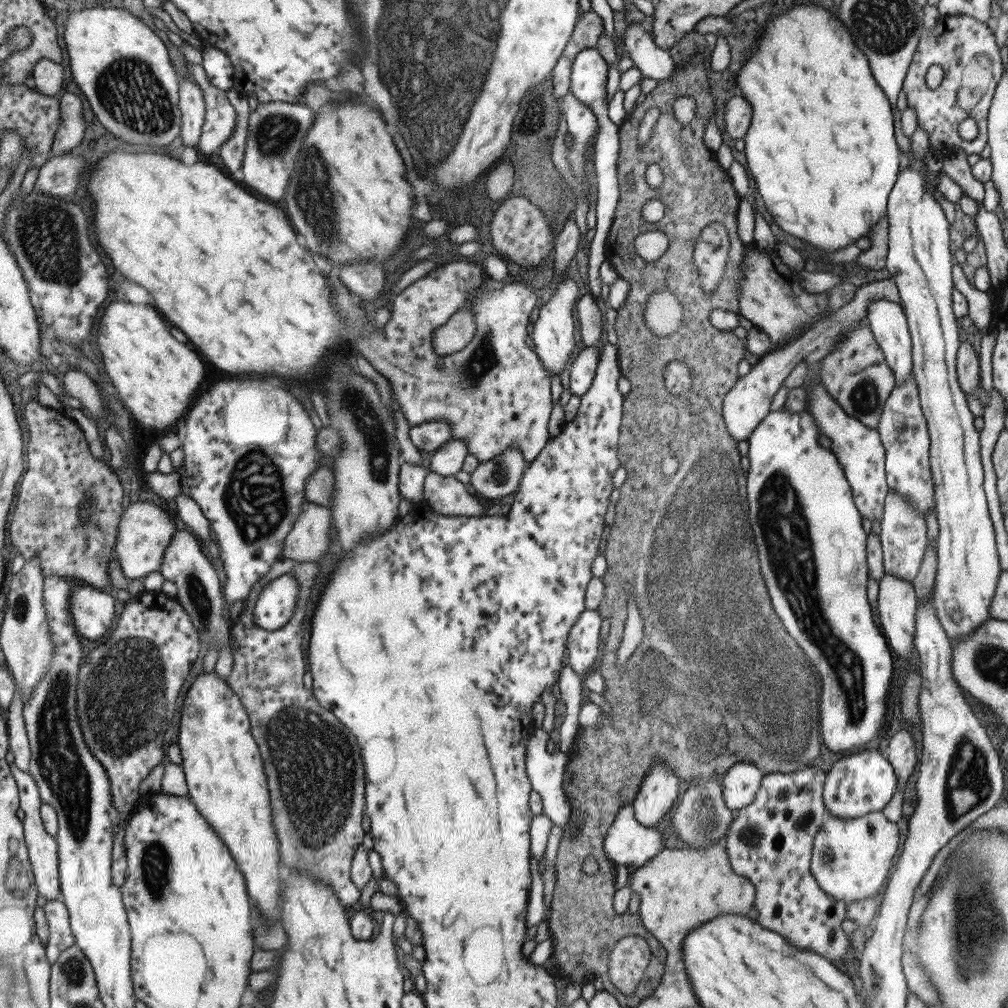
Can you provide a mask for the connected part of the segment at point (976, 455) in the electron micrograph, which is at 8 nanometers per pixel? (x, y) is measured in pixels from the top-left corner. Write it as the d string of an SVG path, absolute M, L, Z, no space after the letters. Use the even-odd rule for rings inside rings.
M909 166L903 169L893 183L886 200L887 255L885 269L897 287L900 305L906 318L911 343L913 379L918 390L918 401L926 420L929 437L928 461L933 483L934 509L938 524L936 540L936 573L932 586L936 619L945 631L950 644L962 639L989 618L989 601L1001 572L992 522L988 516L986 498L982 489L982 464L978 432L973 426L974 416L968 409L964 392L955 373L956 350L959 348L957 318L953 315L951 298L951 259L949 227L939 204L922 183L922 177Z

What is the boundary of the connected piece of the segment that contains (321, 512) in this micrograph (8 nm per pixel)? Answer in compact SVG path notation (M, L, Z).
M310 501L301 504L301 512L293 521L281 543L283 559L297 562L316 562L329 552L327 535L332 520L329 510Z

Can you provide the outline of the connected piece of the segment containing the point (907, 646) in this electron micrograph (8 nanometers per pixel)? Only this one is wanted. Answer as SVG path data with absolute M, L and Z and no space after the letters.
M883 573L878 580L877 616L887 644L903 660L909 660L914 639L917 598L913 585Z

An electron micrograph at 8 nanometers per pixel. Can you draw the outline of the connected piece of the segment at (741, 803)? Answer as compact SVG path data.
M736 762L723 774L723 802L733 812L747 806L760 788L761 771L751 762Z

